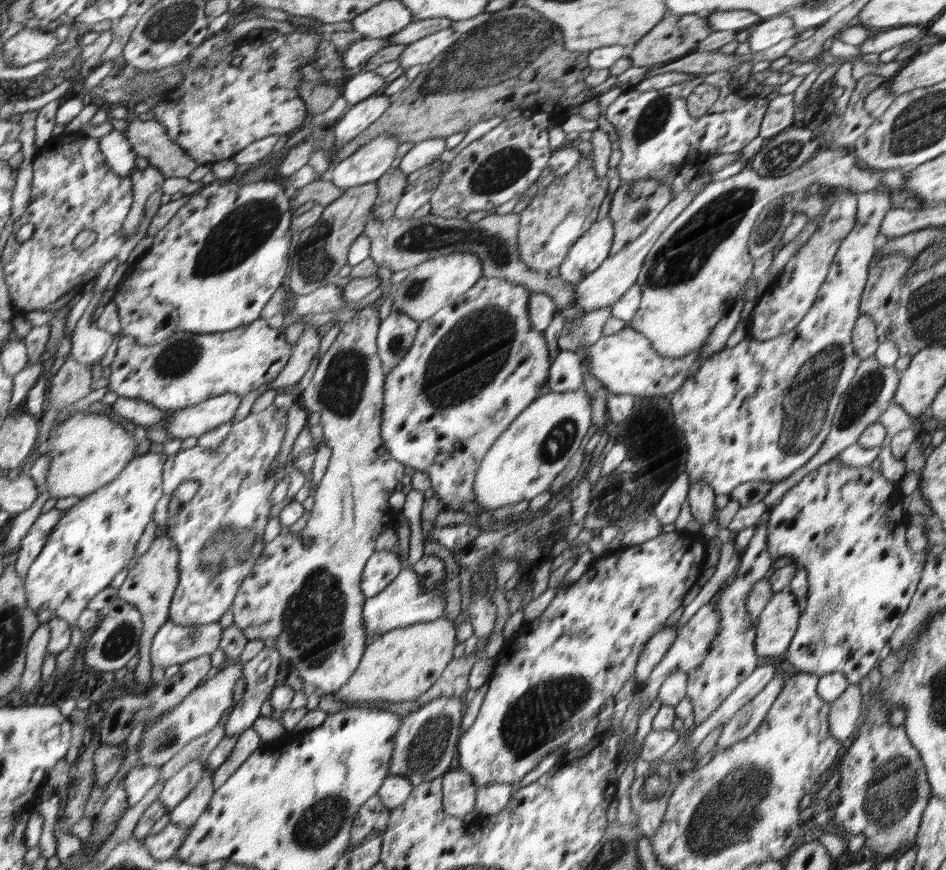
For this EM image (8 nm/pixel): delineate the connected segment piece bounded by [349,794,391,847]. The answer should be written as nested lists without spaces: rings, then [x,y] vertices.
[[[376,794],[359,806],[358,812],[350,827],[350,842],[353,847],[360,847],[370,834],[382,834],[386,828],[391,809],[381,803]]]

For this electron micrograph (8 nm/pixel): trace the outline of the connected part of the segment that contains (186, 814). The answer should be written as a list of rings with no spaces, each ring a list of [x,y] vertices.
[[[209,773],[204,774],[204,778],[198,782],[198,786],[194,787],[194,790],[191,790],[188,796],[183,798],[180,804],[174,808],[170,814],[170,820],[177,825],[191,827],[206,810],[214,794],[212,780],[213,776]]]

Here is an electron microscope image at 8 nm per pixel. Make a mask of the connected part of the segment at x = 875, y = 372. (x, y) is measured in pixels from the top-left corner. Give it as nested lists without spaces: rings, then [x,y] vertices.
[[[875,354],[874,356],[870,356],[870,358],[861,359],[856,369],[856,374],[854,374],[854,378],[852,378],[851,383],[847,387],[844,403],[835,410],[831,429],[820,450],[816,454],[813,454],[812,458],[806,461],[806,464],[803,464],[788,478],[773,484],[772,488],[769,488],[768,494],[764,496],[762,503],[766,506],[776,505],[778,499],[782,498],[803,476],[816,470],[816,468],[827,463],[830,459],[834,459],[847,446],[856,443],[862,431],[871,424],[874,424],[878,420],[878,417],[888,408],[888,405],[893,402],[900,379],[901,375],[896,371],[894,365],[881,366],[881,364],[878,364]]]

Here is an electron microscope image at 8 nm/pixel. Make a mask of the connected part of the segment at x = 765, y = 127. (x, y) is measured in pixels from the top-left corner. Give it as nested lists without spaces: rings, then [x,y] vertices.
[[[793,94],[779,95],[767,106],[758,136],[765,140],[776,136],[779,132],[796,124],[798,108],[794,103]]]

